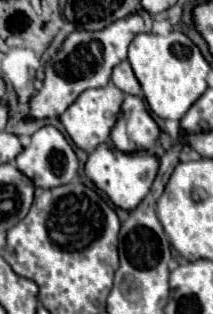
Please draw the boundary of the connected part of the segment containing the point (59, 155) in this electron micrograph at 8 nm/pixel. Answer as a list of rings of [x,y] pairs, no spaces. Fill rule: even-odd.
[[[44,126],[44,128],[40,128],[38,132],[32,134],[32,142],[16,158],[16,166],[20,168],[20,172],[24,172],[34,182],[34,186],[54,188],[54,186],[60,186],[60,184],[68,184],[76,176],[78,158],[74,154],[72,144],[64,138],[64,134],[58,128]]]

